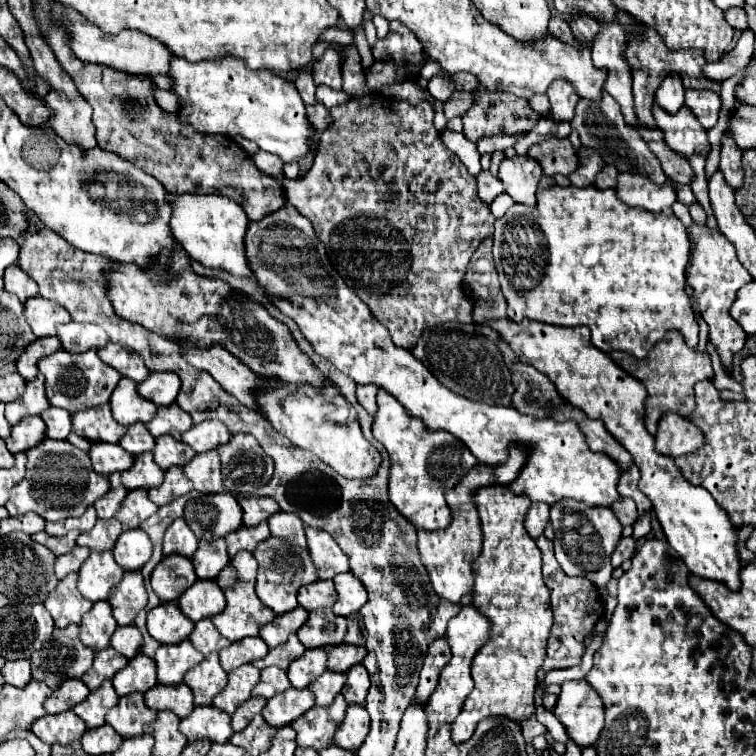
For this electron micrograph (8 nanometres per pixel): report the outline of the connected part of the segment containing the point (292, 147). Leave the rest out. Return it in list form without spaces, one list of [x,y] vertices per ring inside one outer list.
[[[225,54],[219,60],[187,62],[171,58],[169,74],[173,92],[177,94],[179,110],[177,118],[181,124],[189,124],[199,134],[223,134],[243,136],[253,140],[261,150],[277,154],[283,162],[301,160],[311,146],[313,128],[305,116],[305,104],[295,84],[285,82],[273,72],[249,70],[243,60]]]

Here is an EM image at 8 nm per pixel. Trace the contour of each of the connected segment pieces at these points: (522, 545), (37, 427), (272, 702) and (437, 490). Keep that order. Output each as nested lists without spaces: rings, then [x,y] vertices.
[[[487,486],[477,490],[473,496],[477,502],[481,528],[483,528],[483,550],[479,558],[473,560],[473,578],[475,578],[473,606],[483,616],[487,616],[487,620],[491,622],[491,630],[489,630],[489,642],[483,648],[479,648],[471,664],[471,678],[475,682],[475,688],[467,696],[461,714],[453,722],[451,738],[455,744],[467,742],[473,736],[477,724],[487,716],[505,716],[521,724],[531,714],[535,714],[535,688],[537,688],[535,674],[545,660],[545,646],[553,626],[549,590],[545,588],[541,576],[541,552],[535,540],[523,528],[525,512],[529,510],[531,500],[527,496],[517,496],[509,486]]]
[[[25,416],[19,424],[11,426],[9,434],[9,452],[25,452],[27,448],[37,446],[45,438],[45,424],[39,416]]]
[[[289,688],[287,692],[281,692],[273,698],[269,698],[267,706],[261,714],[269,726],[281,728],[285,724],[291,724],[295,718],[299,718],[313,706],[315,706],[315,698],[307,688],[303,688],[303,690]]]
[[[379,388],[373,436],[387,448],[391,458],[389,498],[393,506],[415,526],[423,530],[441,530],[449,526],[451,512],[445,504],[445,492],[453,488],[475,464],[477,458],[453,434],[429,430],[423,420],[411,416],[389,392]]]

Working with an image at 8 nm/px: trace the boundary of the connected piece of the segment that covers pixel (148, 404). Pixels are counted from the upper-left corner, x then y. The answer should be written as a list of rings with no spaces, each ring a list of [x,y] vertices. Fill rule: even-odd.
[[[121,378],[117,388],[113,390],[113,396],[109,400],[113,418],[123,424],[135,424],[137,420],[149,422],[153,418],[153,412],[157,412],[157,406],[151,400],[145,400],[137,392],[137,384],[129,378]]]

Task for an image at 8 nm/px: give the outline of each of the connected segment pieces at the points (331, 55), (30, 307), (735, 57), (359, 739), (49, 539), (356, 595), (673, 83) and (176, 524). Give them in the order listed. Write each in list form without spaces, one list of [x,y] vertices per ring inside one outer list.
[[[333,48],[325,50],[323,58],[313,62],[311,68],[315,86],[329,86],[333,90],[341,90],[341,58],[337,56],[337,52]]]
[[[41,296],[29,298],[23,306],[25,306],[25,318],[37,338],[55,336],[57,326],[71,320],[69,312],[65,308],[61,308],[61,304],[57,304],[53,300],[45,300]]]
[[[745,30],[733,50],[729,50],[725,56],[721,56],[719,62],[703,66],[703,76],[713,82],[723,82],[723,80],[735,76],[753,58],[753,40],[755,40],[755,34],[751,30]]]
[[[361,704],[347,706],[347,714],[345,714],[343,722],[339,724],[335,738],[333,738],[335,744],[345,750],[357,752],[369,734],[369,724],[371,724],[371,720],[369,720],[365,706],[361,706]]]
[[[71,530],[65,536],[49,536],[47,532],[37,532],[37,534],[31,536],[31,540],[37,542],[37,544],[47,546],[51,552],[55,552],[57,556],[61,556],[61,554],[67,554],[67,552],[73,550],[77,536],[79,536],[77,530]]]
[[[351,572],[337,574],[333,578],[335,588],[337,588],[337,602],[333,604],[333,614],[335,616],[349,616],[357,612],[365,602],[367,602],[367,592],[361,580],[357,580]]]
[[[667,76],[655,92],[655,102],[657,102],[657,106],[661,106],[663,110],[673,114],[683,106],[683,94],[685,94],[685,90],[681,88],[681,80]]]
[[[183,518],[173,520],[173,524],[167,528],[165,532],[165,540],[163,540],[163,554],[181,554],[191,558],[193,552],[197,550],[199,540],[193,536],[191,528],[185,524]]]

